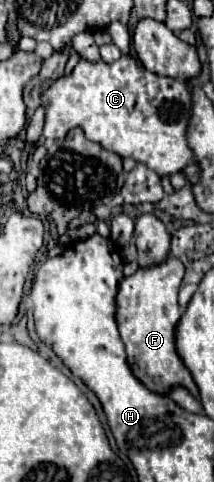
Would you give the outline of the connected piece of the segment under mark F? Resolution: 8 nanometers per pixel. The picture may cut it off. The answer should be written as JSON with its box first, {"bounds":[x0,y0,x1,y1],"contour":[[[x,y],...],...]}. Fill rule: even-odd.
{"bounds":[116,255,198,397],"contour":[[[172,255],[164,265],[156,269],[138,269],[132,277],[126,277],[120,283],[116,297],[116,321],[120,337],[126,345],[128,365],[132,373],[154,393],[166,395],[172,387],[182,385],[194,397],[198,397],[198,387],[186,369],[184,361],[176,353],[176,325],[182,317],[178,305],[178,289],[184,277],[182,261]]]}

